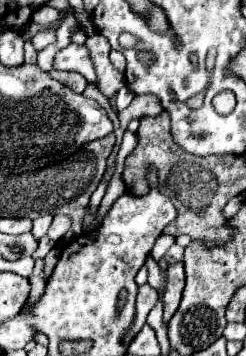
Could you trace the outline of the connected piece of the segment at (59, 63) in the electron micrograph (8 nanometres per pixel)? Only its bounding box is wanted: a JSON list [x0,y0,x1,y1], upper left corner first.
[54,43,98,85]

